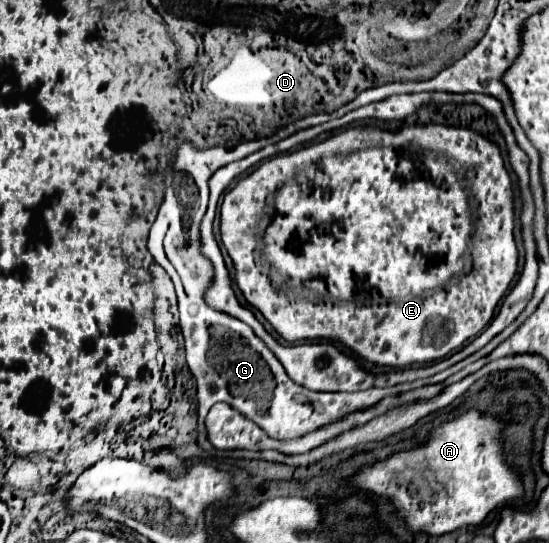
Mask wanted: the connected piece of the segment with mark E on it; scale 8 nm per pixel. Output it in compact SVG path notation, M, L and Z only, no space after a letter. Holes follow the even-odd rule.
M426 124L426 126L410 126L402 128L398 132L380 130L376 126L362 126L362 128L348 128L340 134L334 134L326 138L324 142L310 144L308 148L301 148L292 153L284 153L274 156L262 162L254 172L240 178L234 188L230 188L224 194L224 202L220 206L220 240L228 252L228 256L234 262L234 282L242 290L246 302L262 312L262 316L272 324L272 328L286 340L286 342L298 342L298 340L334 340L350 348L358 358L376 364L376 366L388 366L388 368L408 368L408 366L424 366L430 362L438 362L446 356L450 356L454 350L460 350L470 338L476 338L492 320L494 310L498 302L506 296L512 278L518 270L518 248L514 240L514 190L510 174L504 166L504 158L500 152L500 146L488 140L486 136L468 130L468 128L452 128L442 124ZM418 146L424 148L426 158L422 162L408 160L406 150ZM462 168L476 168L472 174L462 174ZM254 234L266 238L264 240L264 260L266 264L256 260L258 240ZM448 244L468 244L468 252L456 252L456 268L448 268ZM468 258L472 258L472 272L462 274L462 266L466 266ZM268 268L276 272L278 280L276 284L268 276Z

